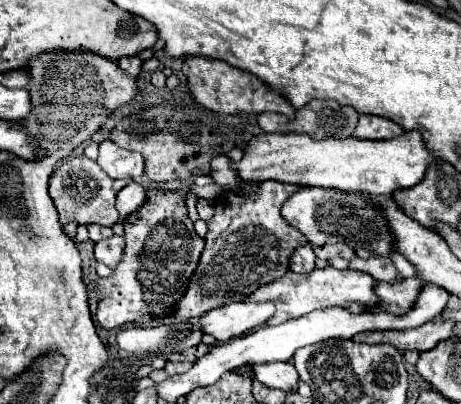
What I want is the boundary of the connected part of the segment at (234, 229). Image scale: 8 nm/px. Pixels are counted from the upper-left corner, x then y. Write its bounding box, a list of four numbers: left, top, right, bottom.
[141,182,307,328]

